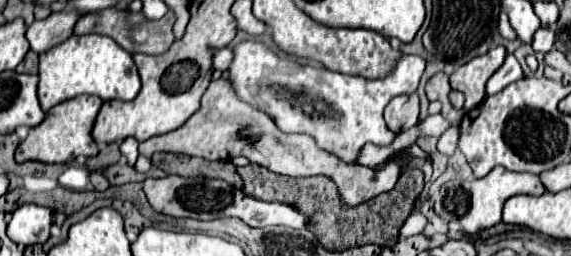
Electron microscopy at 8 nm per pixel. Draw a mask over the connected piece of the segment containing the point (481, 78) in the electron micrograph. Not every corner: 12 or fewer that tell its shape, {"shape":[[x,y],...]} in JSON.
{"shape":[[505,47],[461,65],[451,87],[465,93],[465,113],[485,99],[485,83],[503,65]]}

